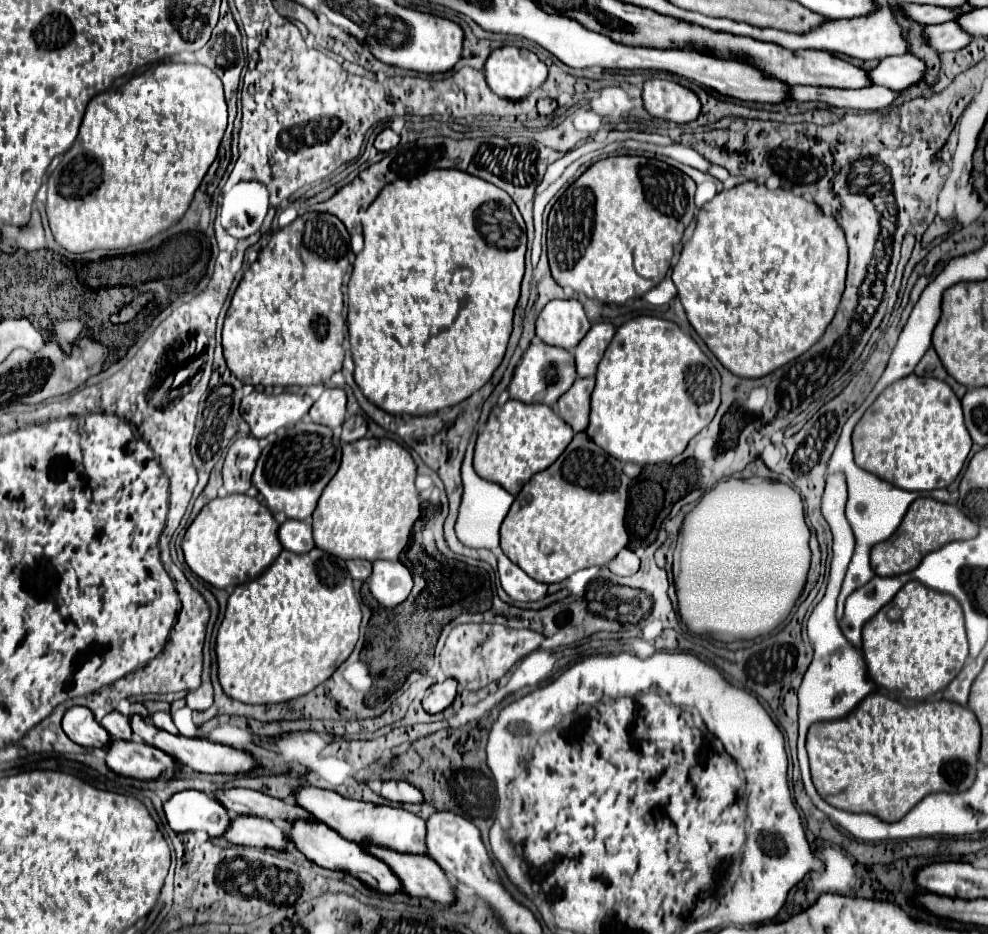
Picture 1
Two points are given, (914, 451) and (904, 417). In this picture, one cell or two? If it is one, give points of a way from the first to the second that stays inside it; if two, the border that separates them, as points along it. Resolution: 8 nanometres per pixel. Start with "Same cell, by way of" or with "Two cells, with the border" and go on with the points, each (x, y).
Same cell, by way of (907, 440)

